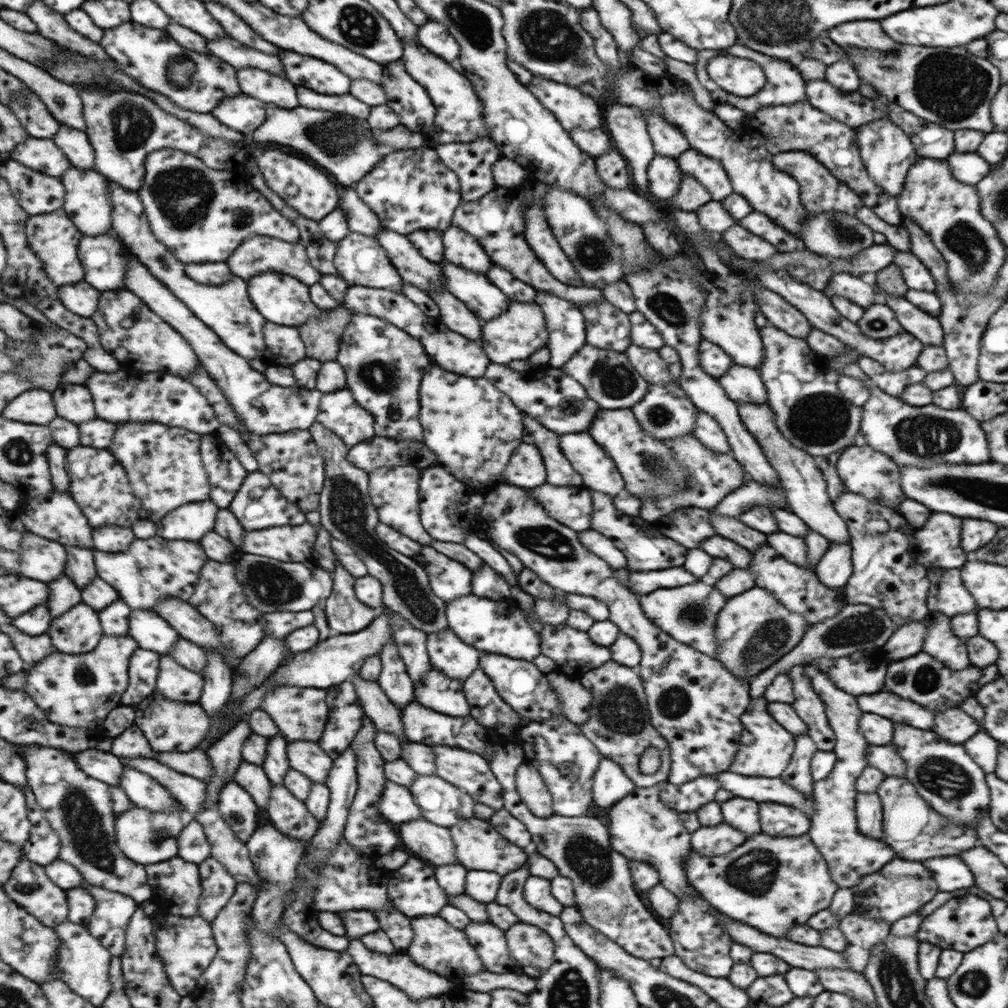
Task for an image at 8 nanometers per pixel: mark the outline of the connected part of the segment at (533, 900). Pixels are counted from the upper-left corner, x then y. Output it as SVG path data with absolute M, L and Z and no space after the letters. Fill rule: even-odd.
M530 875L523 888L523 897L532 908L552 916L559 916L564 907L551 893L551 880L544 877Z

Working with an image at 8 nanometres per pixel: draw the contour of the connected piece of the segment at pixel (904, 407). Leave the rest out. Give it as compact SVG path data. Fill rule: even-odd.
M871 384L870 398L861 406L861 439L900 466L932 468L936 464L982 464L990 462L988 439L979 420L961 410L946 410L936 404L916 407L899 396L890 396Z

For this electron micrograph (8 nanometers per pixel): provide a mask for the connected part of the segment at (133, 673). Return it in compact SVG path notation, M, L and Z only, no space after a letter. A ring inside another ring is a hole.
M138 648L132 653L127 668L126 692L122 694L122 700L120 700L122 705L134 707L154 692L161 656L160 653L142 648Z

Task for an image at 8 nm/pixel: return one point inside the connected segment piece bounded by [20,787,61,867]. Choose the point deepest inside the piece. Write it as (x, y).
(44, 845)

